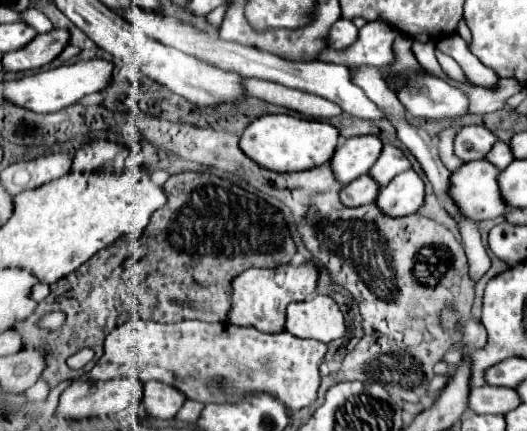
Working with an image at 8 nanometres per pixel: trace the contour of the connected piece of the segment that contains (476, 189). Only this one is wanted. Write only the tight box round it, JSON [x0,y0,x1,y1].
[449,160,507,222]

